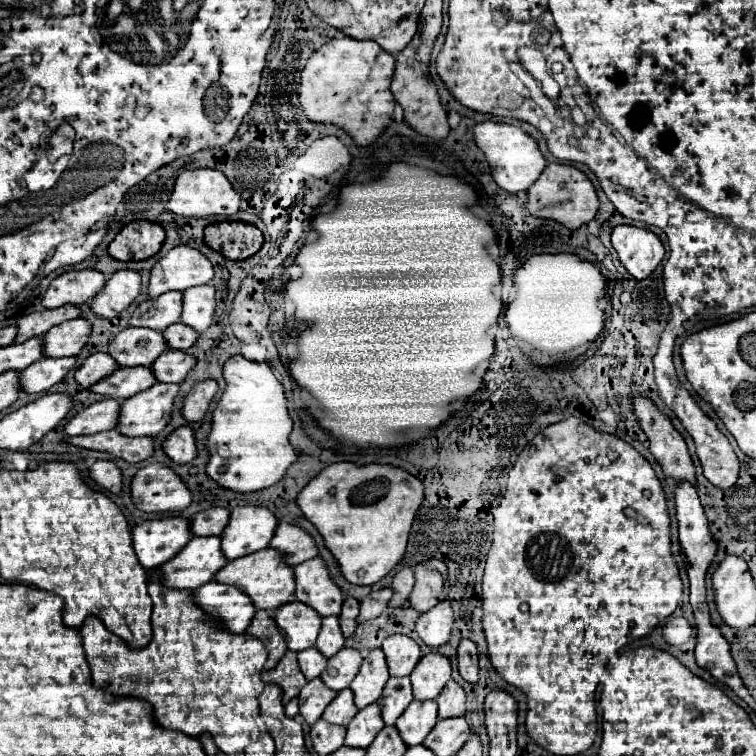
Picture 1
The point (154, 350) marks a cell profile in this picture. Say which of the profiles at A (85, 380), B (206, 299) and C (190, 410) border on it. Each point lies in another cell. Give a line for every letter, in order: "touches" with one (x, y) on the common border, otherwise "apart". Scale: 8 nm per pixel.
A: touches (112, 357)
B: apart
C: apart

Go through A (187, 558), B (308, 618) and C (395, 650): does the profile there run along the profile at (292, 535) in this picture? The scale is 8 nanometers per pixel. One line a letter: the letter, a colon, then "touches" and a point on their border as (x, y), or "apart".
A: apart
B: apart
C: apart

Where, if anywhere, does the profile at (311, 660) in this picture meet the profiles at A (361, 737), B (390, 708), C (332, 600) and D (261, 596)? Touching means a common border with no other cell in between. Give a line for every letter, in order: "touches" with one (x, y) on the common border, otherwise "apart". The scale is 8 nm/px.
A: apart
B: apart
C: apart
D: apart

